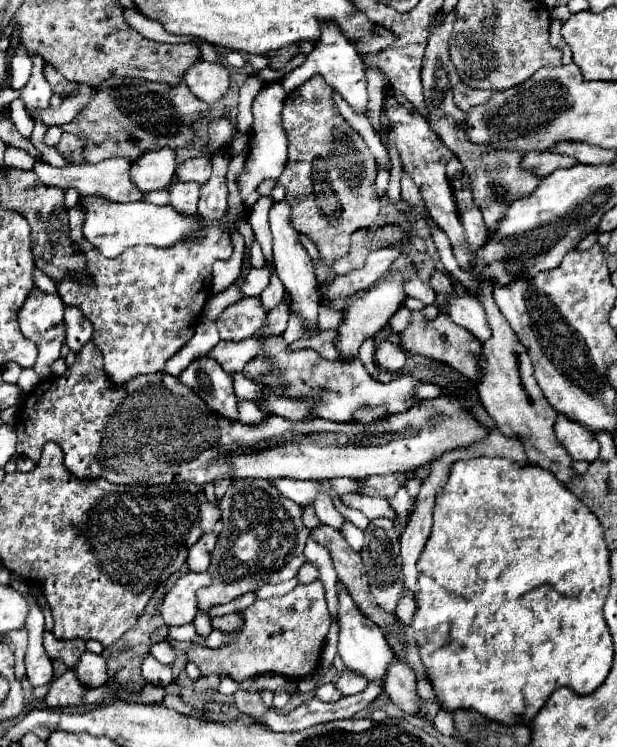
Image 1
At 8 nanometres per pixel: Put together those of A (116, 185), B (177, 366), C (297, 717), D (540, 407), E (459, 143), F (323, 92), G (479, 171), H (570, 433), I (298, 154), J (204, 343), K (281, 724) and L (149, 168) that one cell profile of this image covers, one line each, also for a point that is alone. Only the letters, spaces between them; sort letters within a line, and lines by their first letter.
A
B J
C K
D
E G
F I
H
L

